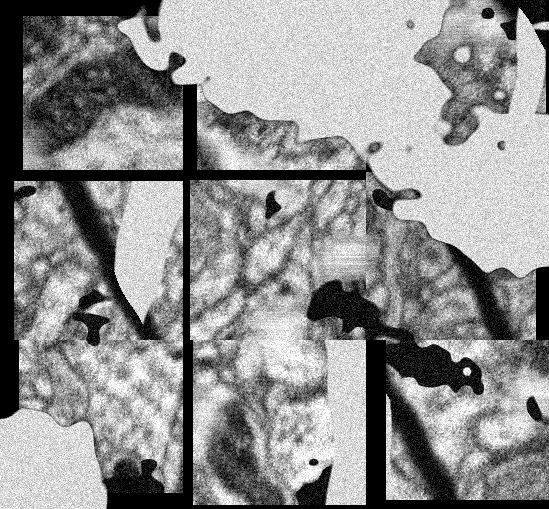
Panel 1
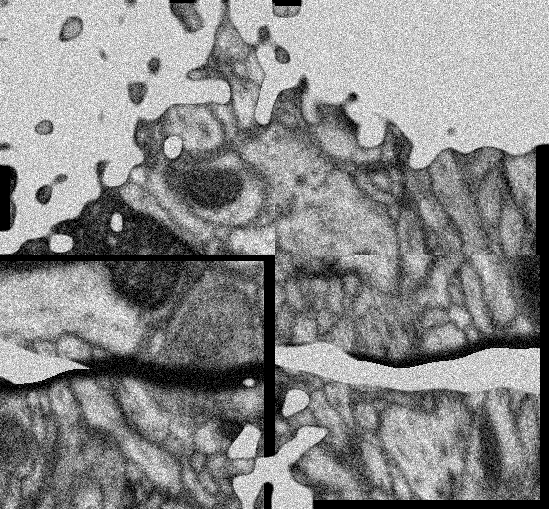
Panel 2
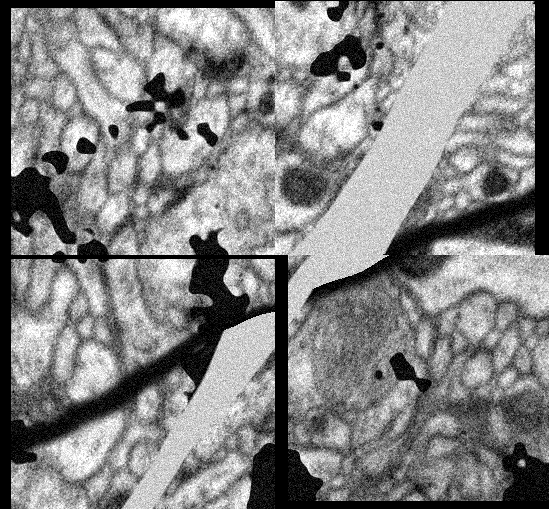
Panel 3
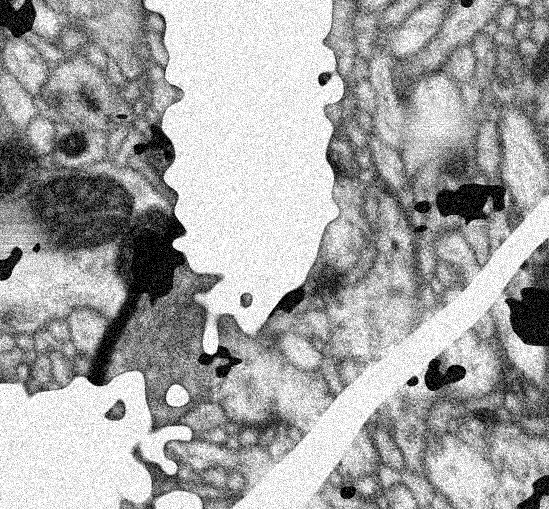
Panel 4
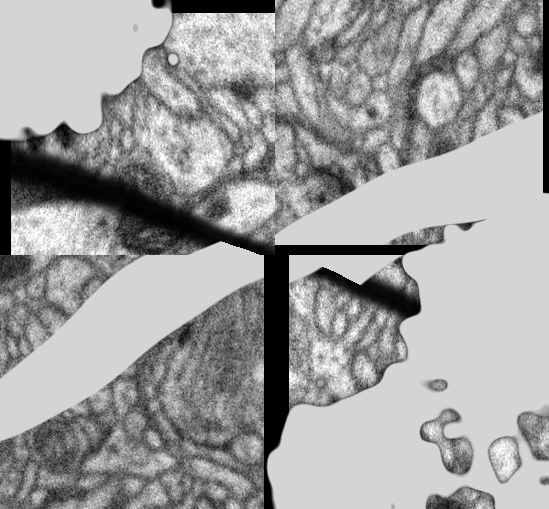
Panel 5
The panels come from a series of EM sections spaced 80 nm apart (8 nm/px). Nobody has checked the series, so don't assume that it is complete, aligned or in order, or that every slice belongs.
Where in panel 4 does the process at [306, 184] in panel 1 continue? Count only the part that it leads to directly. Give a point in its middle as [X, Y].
[88, 328]

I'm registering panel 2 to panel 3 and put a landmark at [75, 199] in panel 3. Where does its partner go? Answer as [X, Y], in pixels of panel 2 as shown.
[460, 187]

